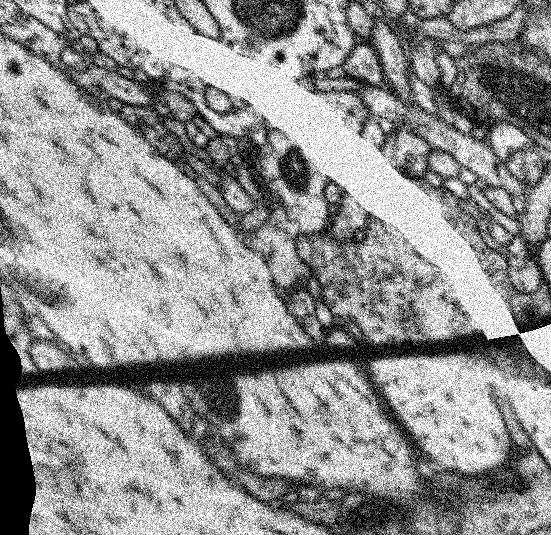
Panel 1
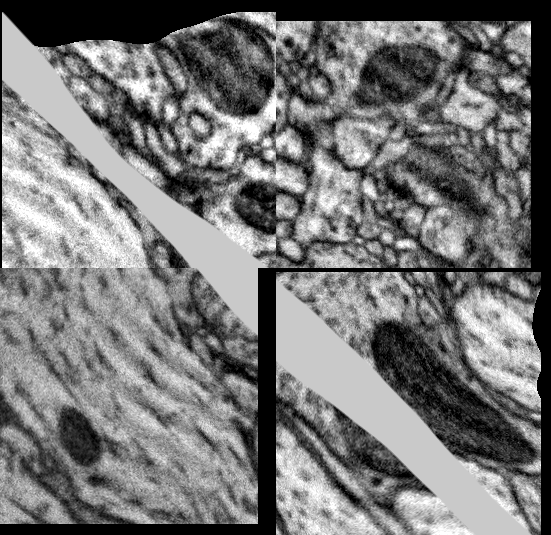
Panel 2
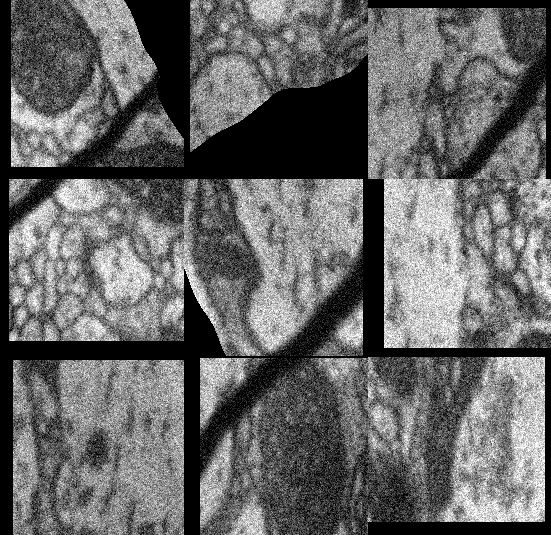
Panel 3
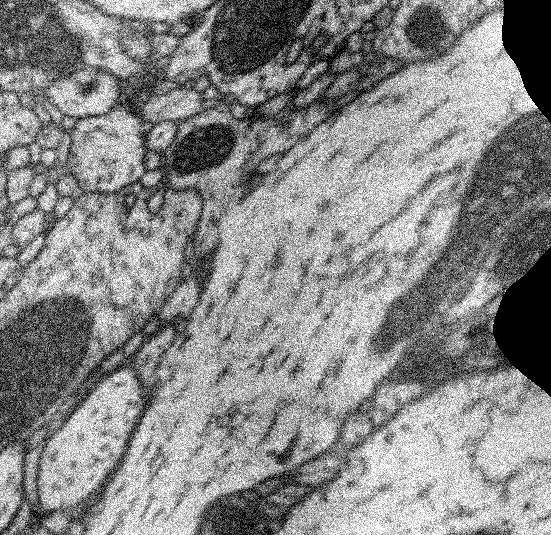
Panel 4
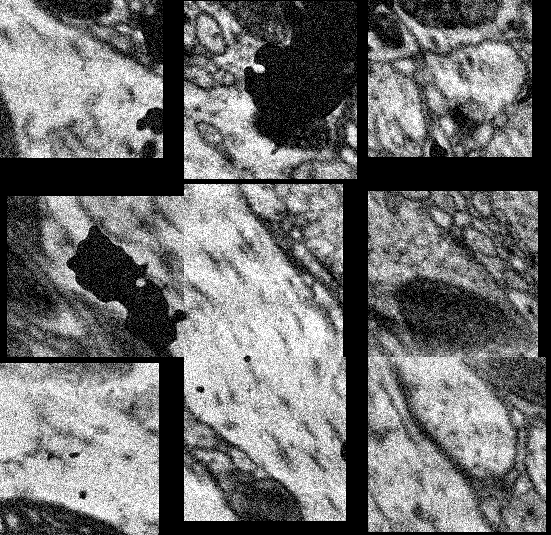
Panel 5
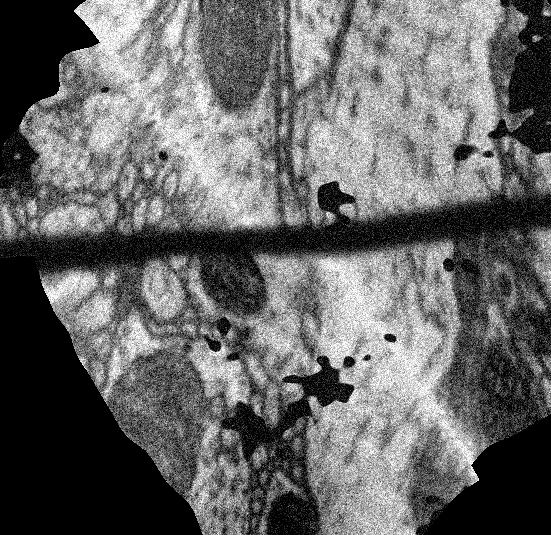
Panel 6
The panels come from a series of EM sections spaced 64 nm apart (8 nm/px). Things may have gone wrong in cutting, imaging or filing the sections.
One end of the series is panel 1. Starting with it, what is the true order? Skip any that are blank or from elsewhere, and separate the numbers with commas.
1, 2, 3, 4, 6, 5

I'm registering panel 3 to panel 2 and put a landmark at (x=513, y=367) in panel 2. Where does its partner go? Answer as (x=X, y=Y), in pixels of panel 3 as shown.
(x=208, y=128)

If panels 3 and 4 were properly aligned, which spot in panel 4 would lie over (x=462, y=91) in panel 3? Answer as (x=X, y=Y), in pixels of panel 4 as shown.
(x=188, y=239)

